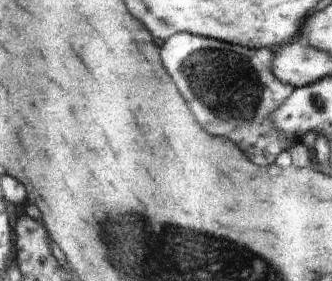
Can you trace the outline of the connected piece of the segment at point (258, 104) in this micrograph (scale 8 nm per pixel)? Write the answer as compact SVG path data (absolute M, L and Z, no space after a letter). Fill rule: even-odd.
M180 32L162 43L162 62L166 62L166 70L174 74L174 82L178 82L178 90L182 90L182 98L190 102L190 110L194 110L194 118L198 118L198 122L202 114L206 114L206 118L212 118L214 128L210 130L216 130L218 134L230 138L234 144L242 146L242 150L246 150L246 154L250 154L250 158L254 158L258 166L272 166L276 158L288 148L288 136L276 128L274 116L278 108L284 104L284 100L288 98L288 94L294 90L294 86L284 84L280 78L274 76L272 50L268 48L250 50L250 48L240 48L234 44L226 44L202 36L192 36L188 32Z

